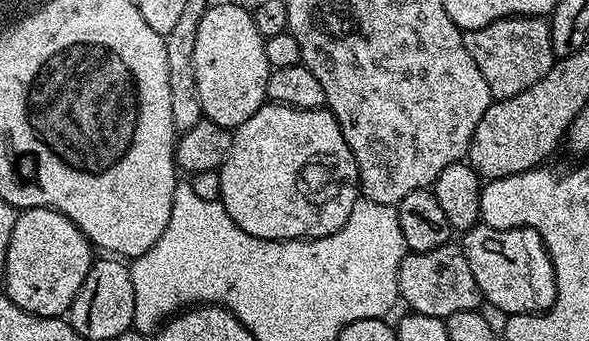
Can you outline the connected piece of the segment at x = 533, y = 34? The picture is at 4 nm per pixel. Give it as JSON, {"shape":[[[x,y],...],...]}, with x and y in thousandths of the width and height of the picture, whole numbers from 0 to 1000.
{"shape":[[[920,47],[851,53],[813,88],[789,91],[784,114],[795,141],[795,164],[808,176],[808,199],[815,199],[822,235],[829,235],[832,284],[839,293],[868,287],[890,270],[890,258],[903,258],[903,246],[922,229],[944,179],[934,67]]]}

